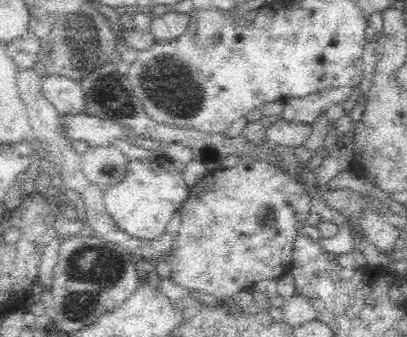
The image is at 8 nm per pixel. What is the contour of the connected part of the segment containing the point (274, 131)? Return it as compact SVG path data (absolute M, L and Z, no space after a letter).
M284 118L265 128L265 140L272 146L302 146L310 136L312 126L306 123L290 122Z

